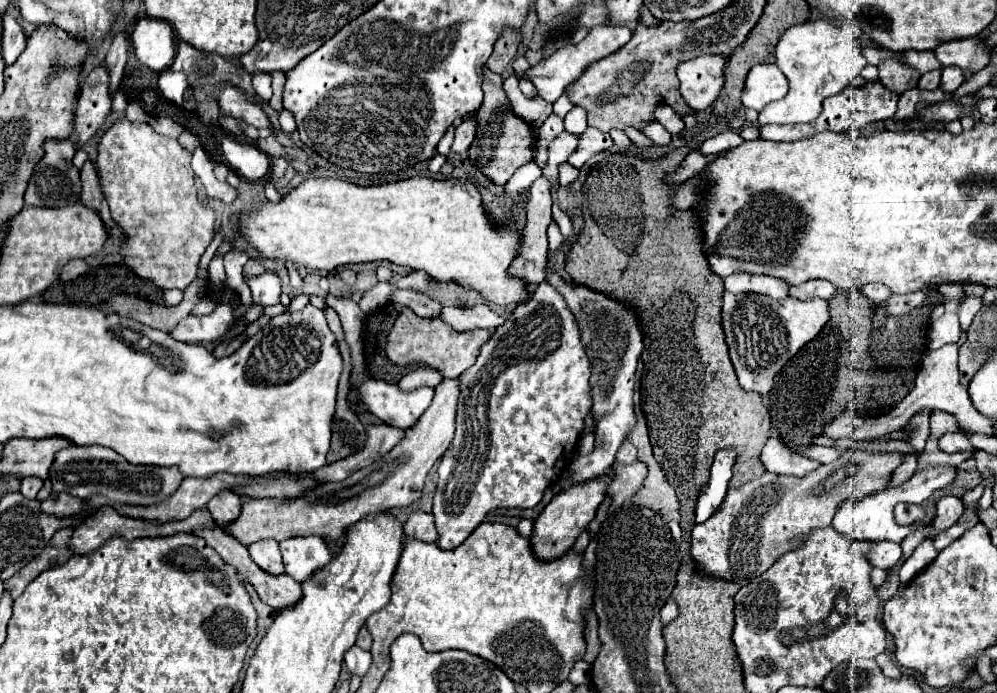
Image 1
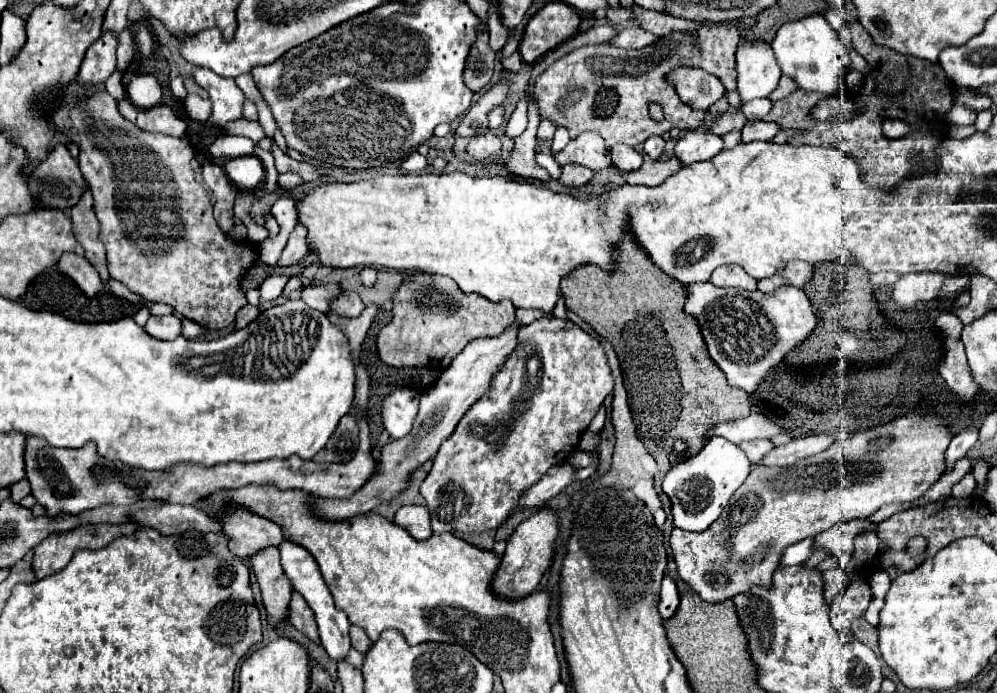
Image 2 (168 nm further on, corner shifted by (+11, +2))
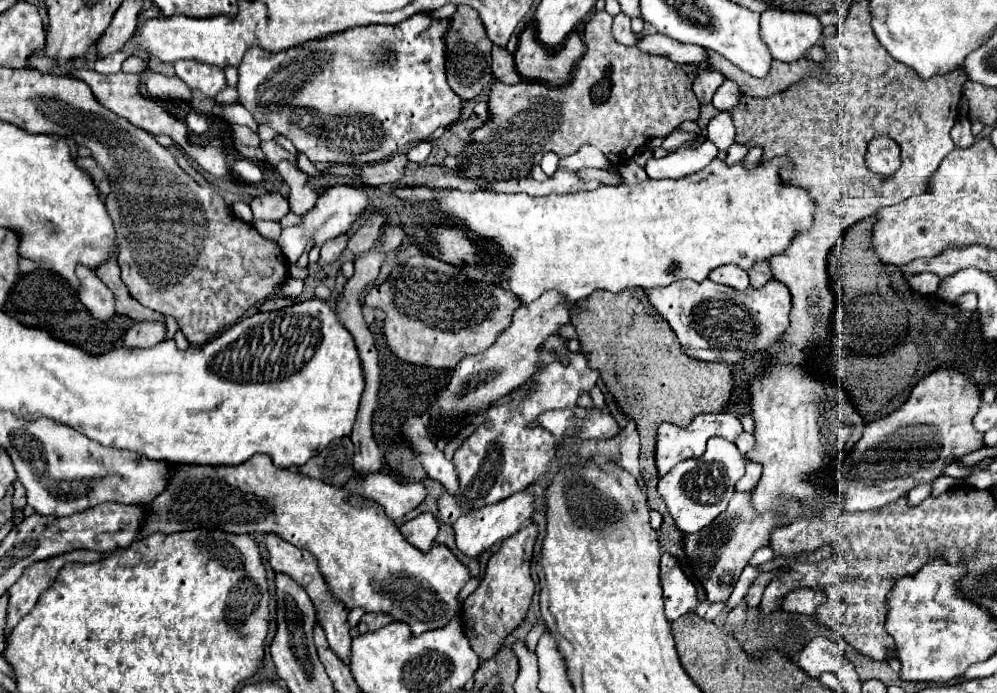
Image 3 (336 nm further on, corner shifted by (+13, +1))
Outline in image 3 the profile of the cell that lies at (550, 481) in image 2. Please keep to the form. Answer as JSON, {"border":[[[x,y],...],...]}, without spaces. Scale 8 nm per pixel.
{"border":[[[520,491],[496,505],[488,505],[476,511],[468,511],[466,515],[462,515],[460,519],[456,519],[456,523],[452,525],[454,529],[454,539],[456,539],[456,547],[468,555],[468,557],[478,557],[480,553],[484,553],[486,549],[490,549],[492,545],[496,545],[498,541],[504,541],[508,537],[512,537],[516,531],[520,531],[524,525],[530,525],[530,515],[532,515],[532,495],[528,491]]]}

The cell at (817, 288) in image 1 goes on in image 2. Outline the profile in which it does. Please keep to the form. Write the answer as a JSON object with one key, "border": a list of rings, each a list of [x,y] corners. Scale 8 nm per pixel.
{"border":[[[790,262],[780,274],[776,274],[772,278],[758,280],[758,290],[770,294],[774,288],[786,286],[786,284],[794,284],[798,288],[804,288],[810,278],[812,278],[812,266],[808,262]]]}

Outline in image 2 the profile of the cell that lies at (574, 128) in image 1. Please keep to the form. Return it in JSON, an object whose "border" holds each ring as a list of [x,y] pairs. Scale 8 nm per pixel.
{"border":[[[556,128],[556,134],[554,134],[554,142],[552,142],[552,152],[560,152],[570,140],[570,134],[562,128]]]}

